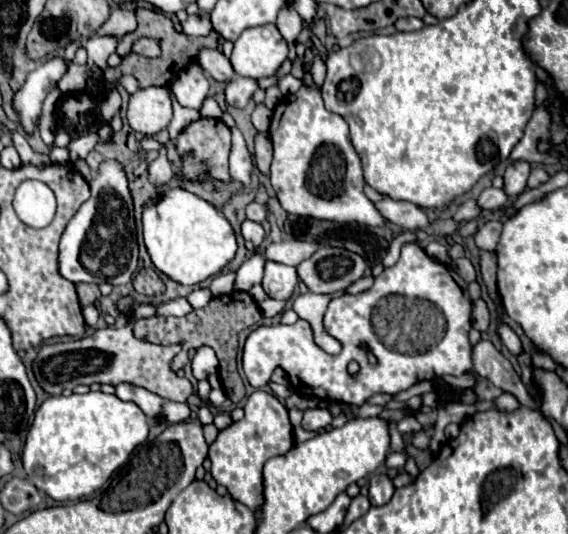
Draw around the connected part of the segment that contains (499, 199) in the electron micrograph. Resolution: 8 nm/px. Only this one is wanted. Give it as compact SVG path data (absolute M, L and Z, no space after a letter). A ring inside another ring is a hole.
M496 187L484 189L484 191L480 193L480 197L478 197L478 205L480 205L482 209L488 209L488 211L502 209L506 203L508 203L506 191L504 191L504 189L500 191L500 189L496 189Z

